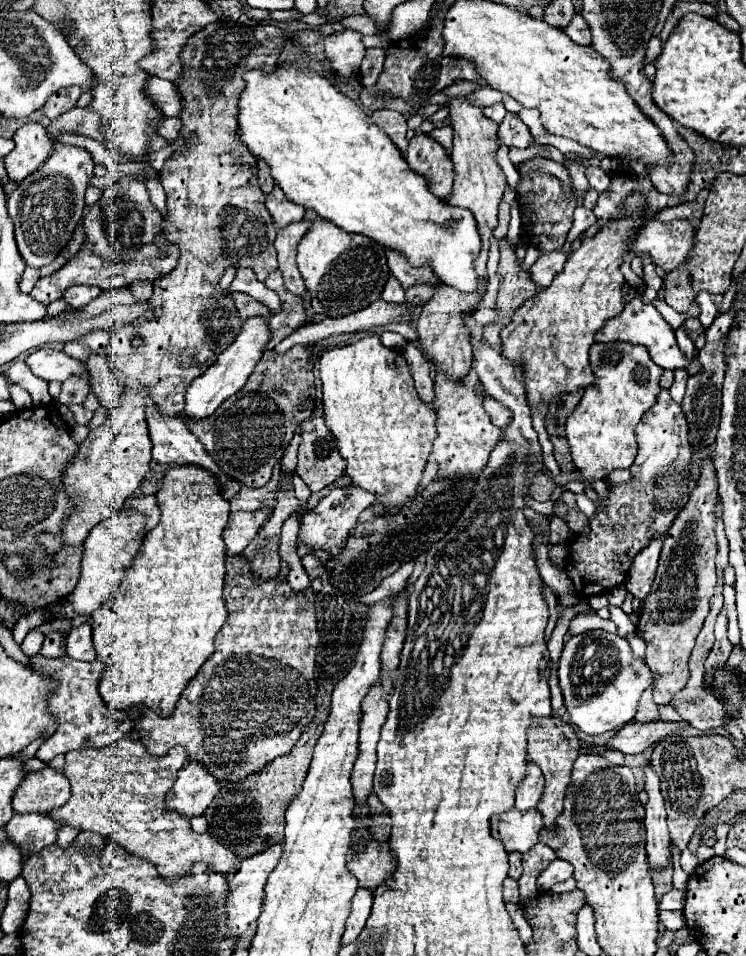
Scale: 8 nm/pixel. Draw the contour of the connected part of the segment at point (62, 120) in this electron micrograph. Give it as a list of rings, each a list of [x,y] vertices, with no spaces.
[[[74,107],[74,109],[66,111],[64,115],[60,115],[58,119],[54,119],[50,125],[54,125],[54,127],[48,127],[48,133],[54,141],[56,141],[56,135],[60,133],[60,129],[64,129],[64,131],[68,129],[74,133],[82,133],[82,135],[100,139],[100,117],[88,109]]]

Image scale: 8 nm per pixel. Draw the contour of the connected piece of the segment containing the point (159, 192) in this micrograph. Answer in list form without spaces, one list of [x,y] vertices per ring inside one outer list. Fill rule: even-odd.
[[[160,181],[156,183],[148,183],[148,189],[150,189],[150,197],[152,197],[152,203],[156,203],[156,209],[166,215],[166,193],[160,185]]]

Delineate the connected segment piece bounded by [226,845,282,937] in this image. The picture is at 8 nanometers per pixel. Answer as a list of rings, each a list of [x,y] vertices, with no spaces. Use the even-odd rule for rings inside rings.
[[[272,845],[264,853],[258,853],[258,855],[252,855],[248,859],[244,859],[238,873],[230,877],[230,881],[228,881],[230,889],[228,889],[228,895],[226,895],[226,927],[230,929],[232,937],[242,935],[248,929],[248,925],[258,919],[262,899],[264,899],[264,885],[268,881],[268,873],[272,873],[272,869],[276,867],[276,861],[280,859],[280,853],[282,853],[282,847]]]

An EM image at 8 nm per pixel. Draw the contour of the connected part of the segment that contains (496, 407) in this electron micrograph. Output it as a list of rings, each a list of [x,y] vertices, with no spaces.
[[[484,391],[484,409],[486,409],[486,413],[492,417],[492,423],[496,425],[496,427],[506,427],[510,421],[512,421],[512,413],[500,403],[500,401],[496,401],[496,399],[492,399],[486,391]]]

